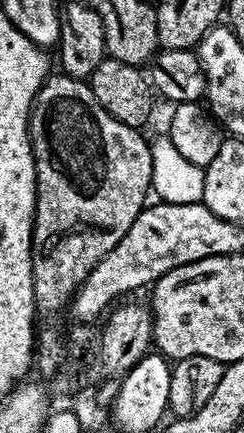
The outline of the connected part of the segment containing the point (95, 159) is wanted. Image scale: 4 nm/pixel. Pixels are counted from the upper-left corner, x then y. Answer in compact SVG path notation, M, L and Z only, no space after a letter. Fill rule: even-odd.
M54 73L47 78L38 91L33 105L30 107L30 144L34 150L34 164L36 165L36 209L34 210L34 242L32 244L32 254L34 257L34 302L37 310L58 311L62 306L69 304L77 293L79 285L92 273L92 269L103 257L113 249L114 246L132 229L132 221L141 213L142 208L147 206L148 198L152 191L150 178L152 177L152 153L148 139L142 136L143 132L137 127L124 125L124 121L116 121L100 101L92 93L89 82L74 79L63 73Z

